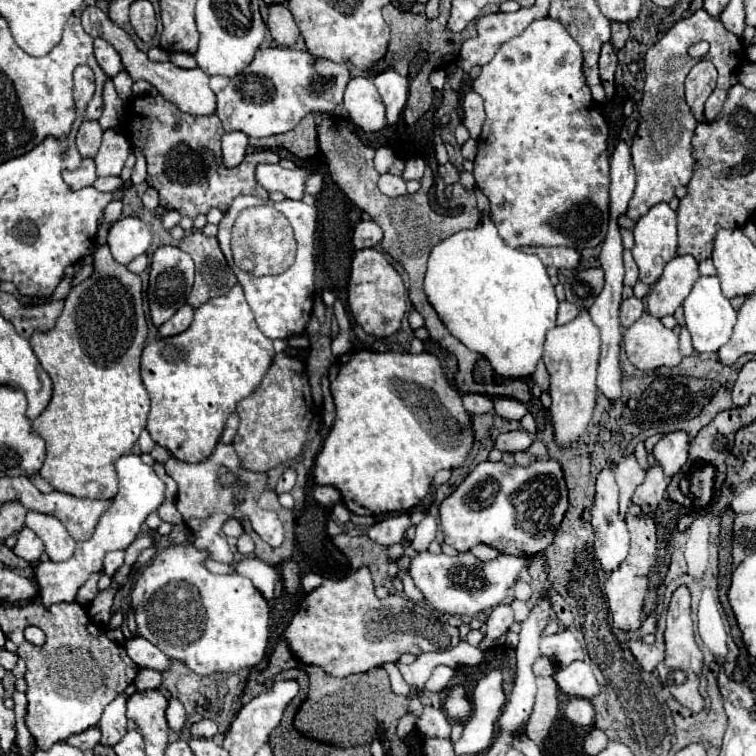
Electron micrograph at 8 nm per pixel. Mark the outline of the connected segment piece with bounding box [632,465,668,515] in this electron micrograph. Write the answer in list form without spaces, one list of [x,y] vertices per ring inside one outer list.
[[[652,465],[646,471],[646,479],[642,485],[636,487],[634,495],[632,495],[632,503],[642,507],[644,515],[652,515],[658,507],[658,503],[664,497],[664,491],[668,487],[668,481],[664,477],[664,471],[660,465]]]

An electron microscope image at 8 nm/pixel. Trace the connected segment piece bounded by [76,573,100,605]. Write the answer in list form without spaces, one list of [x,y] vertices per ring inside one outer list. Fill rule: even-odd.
[[[96,573],[96,575],[92,575],[86,583],[84,583],[84,587],[78,591],[78,597],[76,597],[76,601],[80,603],[80,605],[86,605],[86,603],[90,603],[96,595],[98,595],[98,577],[100,577],[100,573]]]

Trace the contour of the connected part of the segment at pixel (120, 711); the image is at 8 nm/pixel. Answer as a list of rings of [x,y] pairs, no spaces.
[[[120,693],[106,709],[104,715],[98,723],[100,731],[102,731],[102,741],[100,743],[108,743],[108,745],[116,745],[124,733],[126,733],[126,695]]]

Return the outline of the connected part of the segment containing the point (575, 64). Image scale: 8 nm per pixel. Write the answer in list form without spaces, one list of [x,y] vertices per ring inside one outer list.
[[[536,19],[532,21],[524,33],[512,37],[506,41],[496,57],[482,67],[482,73],[478,79],[474,79],[474,91],[482,95],[484,107],[486,107],[486,123],[484,129],[478,137],[478,153],[474,159],[474,179],[476,187],[488,197],[490,201],[490,219],[494,221],[502,241],[508,247],[526,247],[526,245],[564,245],[564,247],[574,247],[574,249],[586,249],[586,247],[596,247],[604,241],[606,231],[608,231],[608,185],[610,185],[610,159],[608,159],[608,125],[600,111],[594,105],[594,99],[588,91],[588,85],[584,83],[584,73],[582,73],[582,51],[580,45],[564,31],[564,27],[552,19]]]

